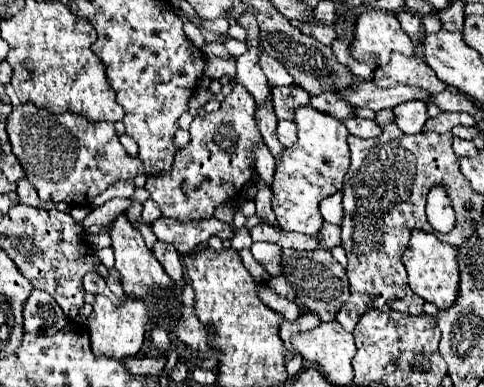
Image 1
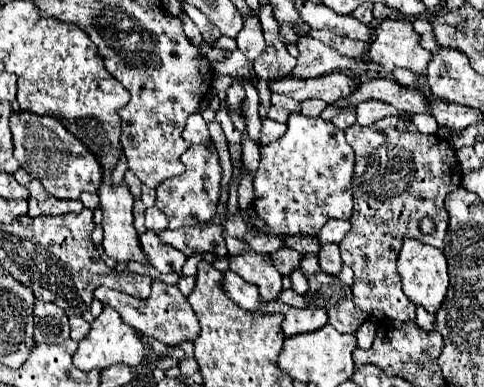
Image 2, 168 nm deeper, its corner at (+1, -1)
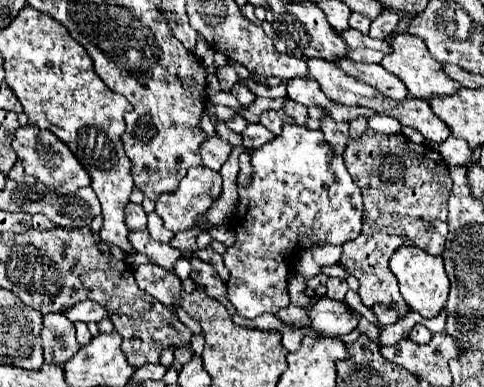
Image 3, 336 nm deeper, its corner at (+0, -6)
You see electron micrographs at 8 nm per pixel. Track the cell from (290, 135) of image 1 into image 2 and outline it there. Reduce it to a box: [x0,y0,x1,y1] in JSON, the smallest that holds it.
[259,119,287,145]

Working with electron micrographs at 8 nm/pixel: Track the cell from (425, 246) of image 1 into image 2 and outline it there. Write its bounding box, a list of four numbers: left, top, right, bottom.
[397,237,449,313]

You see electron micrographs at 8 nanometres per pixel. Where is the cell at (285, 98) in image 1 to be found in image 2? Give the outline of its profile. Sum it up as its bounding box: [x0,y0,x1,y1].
[267,93,299,123]

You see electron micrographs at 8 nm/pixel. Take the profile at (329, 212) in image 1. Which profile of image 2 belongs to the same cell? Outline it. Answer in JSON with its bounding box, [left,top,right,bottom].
[317,219,349,245]

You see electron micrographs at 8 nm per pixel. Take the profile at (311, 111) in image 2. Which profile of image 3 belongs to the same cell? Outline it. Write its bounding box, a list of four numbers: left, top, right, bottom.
[284,102,308,124]

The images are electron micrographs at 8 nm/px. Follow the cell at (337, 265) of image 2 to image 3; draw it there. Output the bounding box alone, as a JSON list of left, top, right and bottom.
[326,276,348,302]

